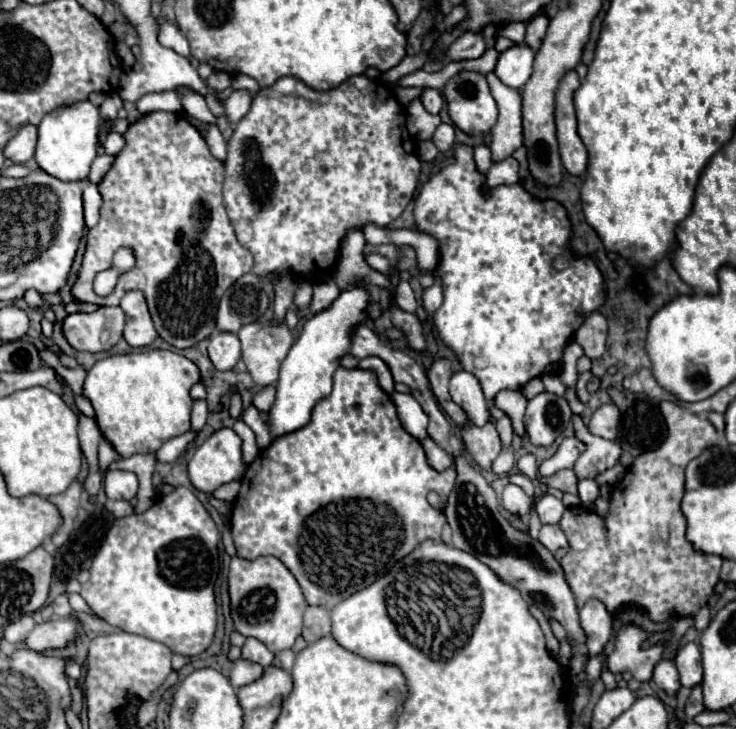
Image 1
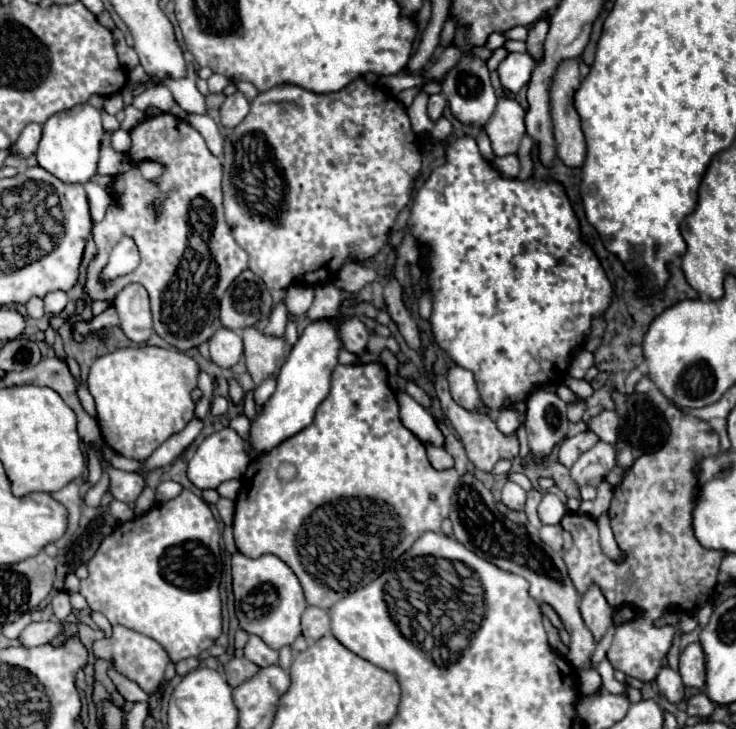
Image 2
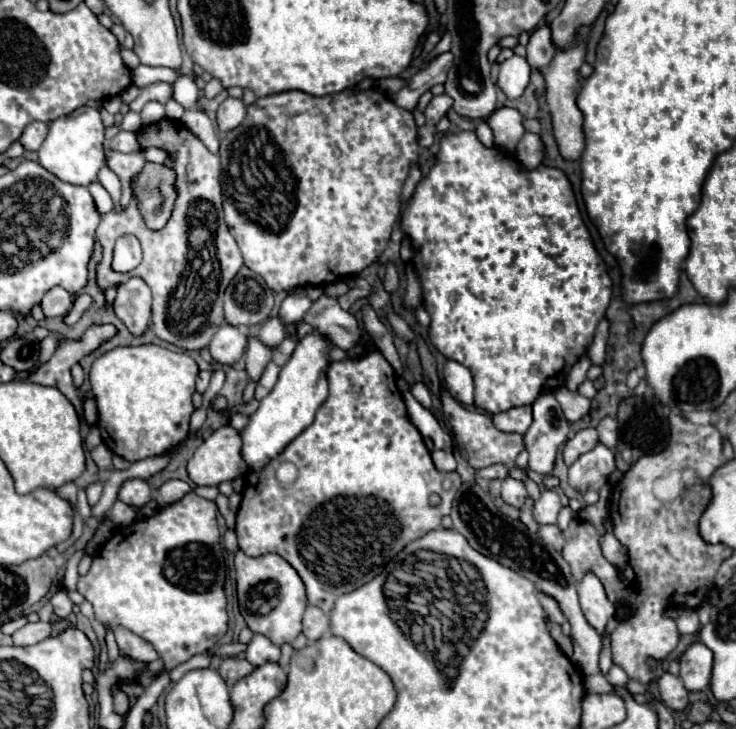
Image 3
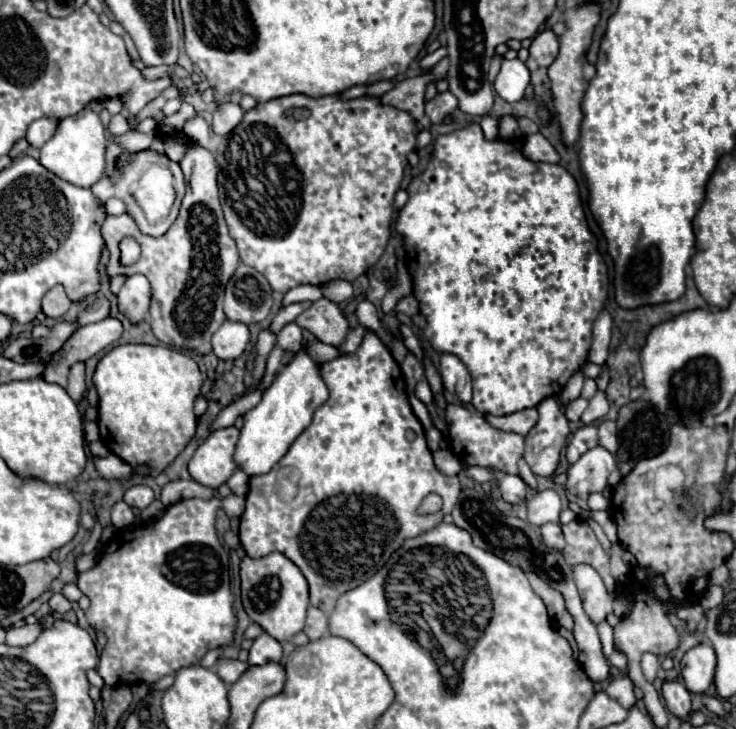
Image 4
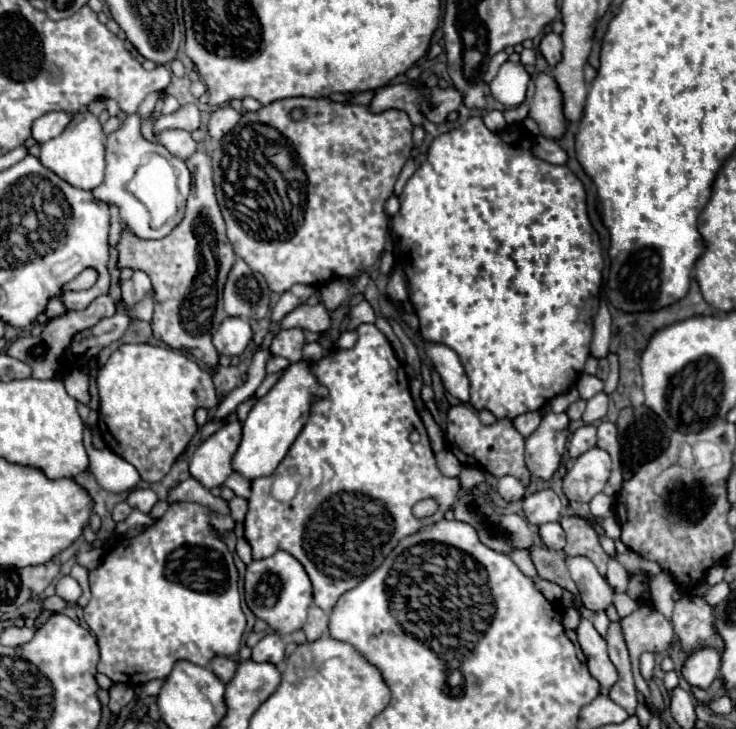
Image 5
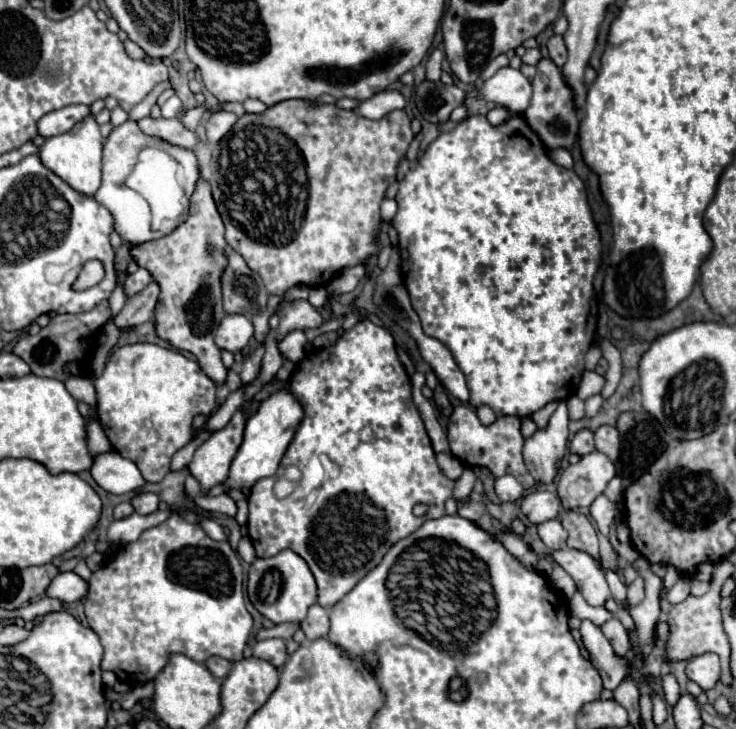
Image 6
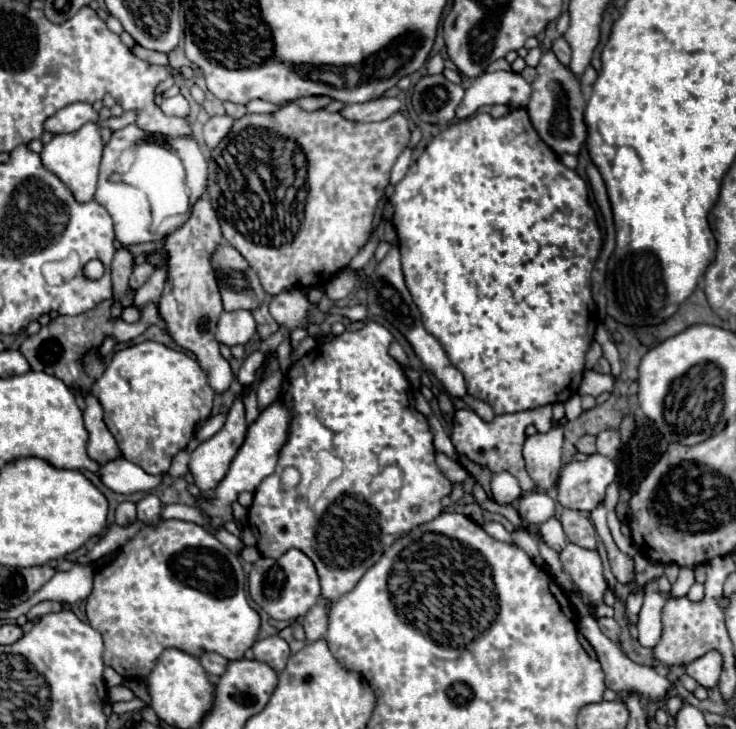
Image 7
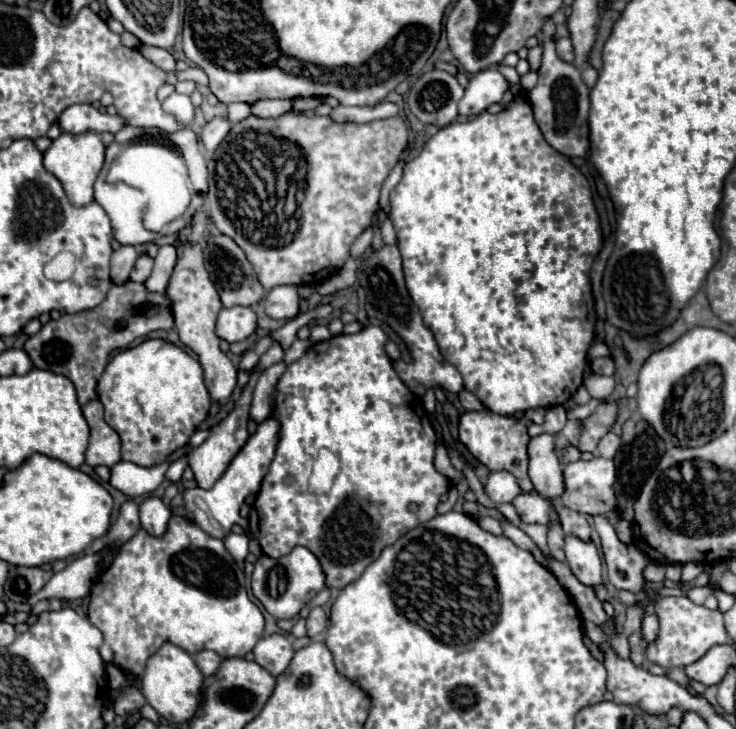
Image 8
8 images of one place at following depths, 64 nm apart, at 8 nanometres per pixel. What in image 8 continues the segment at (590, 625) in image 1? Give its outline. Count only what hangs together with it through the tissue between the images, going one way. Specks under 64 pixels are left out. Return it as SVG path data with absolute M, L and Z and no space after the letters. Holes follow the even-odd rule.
M566 536L564 542L566 562L570 570L576 574L576 578L588 586L602 584L602 562L596 546L576 536Z

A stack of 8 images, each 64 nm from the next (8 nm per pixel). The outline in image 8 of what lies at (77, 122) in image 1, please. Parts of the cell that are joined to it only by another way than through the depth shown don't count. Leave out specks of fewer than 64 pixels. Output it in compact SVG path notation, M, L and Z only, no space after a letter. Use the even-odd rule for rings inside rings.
M64 132L44 152L46 170L60 180L68 200L74 206L86 206L94 200L92 198L92 186L94 186L94 180L96 180L100 168L104 166L104 152L106 152L106 148L100 140L100 134L96 134L96 132L86 132L86 134L68 134L68 132Z

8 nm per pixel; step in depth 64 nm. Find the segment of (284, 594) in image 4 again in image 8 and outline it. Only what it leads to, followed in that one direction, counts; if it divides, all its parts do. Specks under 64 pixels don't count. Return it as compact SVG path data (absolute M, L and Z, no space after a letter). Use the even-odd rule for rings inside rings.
M296 546L290 554L278 560L270 556L262 556L254 564L252 592L274 618L298 616L302 606L308 600L312 600L324 586L326 586L326 576L324 576L324 570L320 568L320 560L316 560L316 556L304 546Z

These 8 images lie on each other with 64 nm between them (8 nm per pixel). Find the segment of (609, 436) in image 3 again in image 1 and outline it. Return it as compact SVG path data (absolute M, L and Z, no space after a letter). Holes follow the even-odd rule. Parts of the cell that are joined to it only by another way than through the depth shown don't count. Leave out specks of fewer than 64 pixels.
M604 404L592 414L588 422L588 430L600 438L616 440L618 420L620 420L620 410L614 404Z

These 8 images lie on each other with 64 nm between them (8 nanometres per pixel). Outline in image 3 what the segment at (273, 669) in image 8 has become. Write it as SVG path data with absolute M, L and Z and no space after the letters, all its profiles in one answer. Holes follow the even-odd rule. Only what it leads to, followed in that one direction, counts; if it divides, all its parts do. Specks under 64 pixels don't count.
M254 634L254 638L248 644L248 650L246 650L246 660L252 666L262 666L266 662L278 662L278 658L280 658L280 648L276 644L272 644L266 636Z

